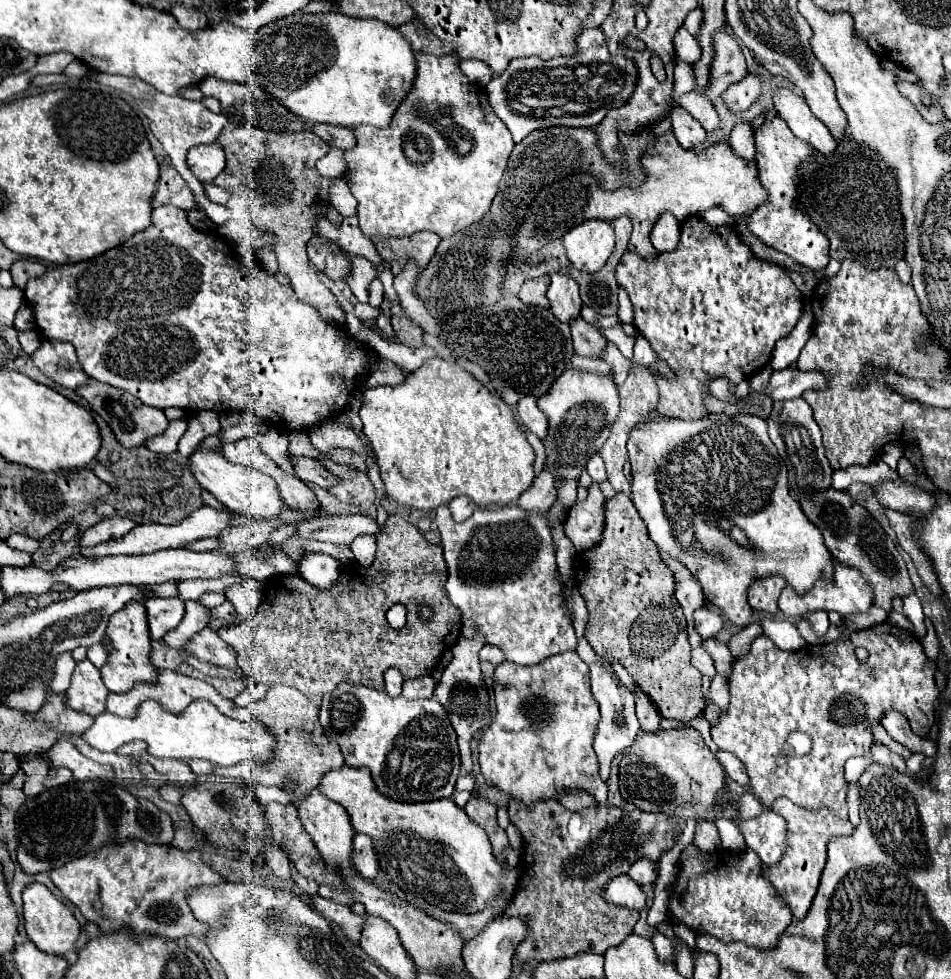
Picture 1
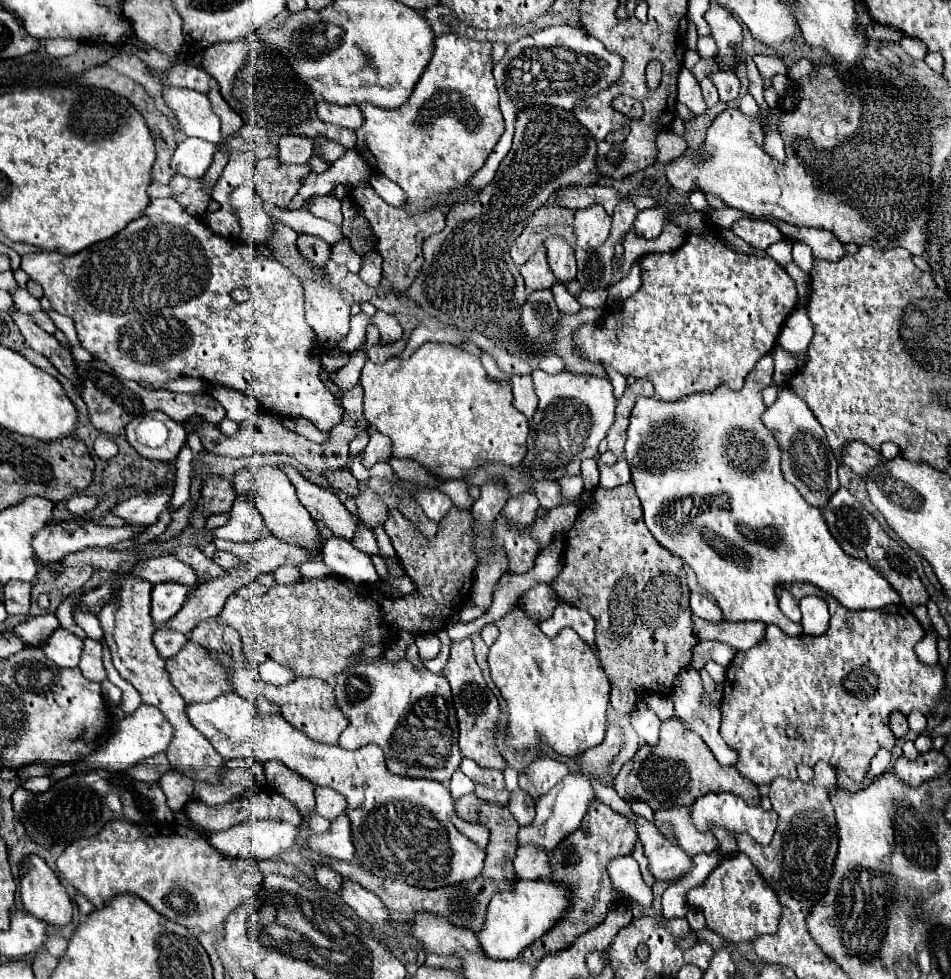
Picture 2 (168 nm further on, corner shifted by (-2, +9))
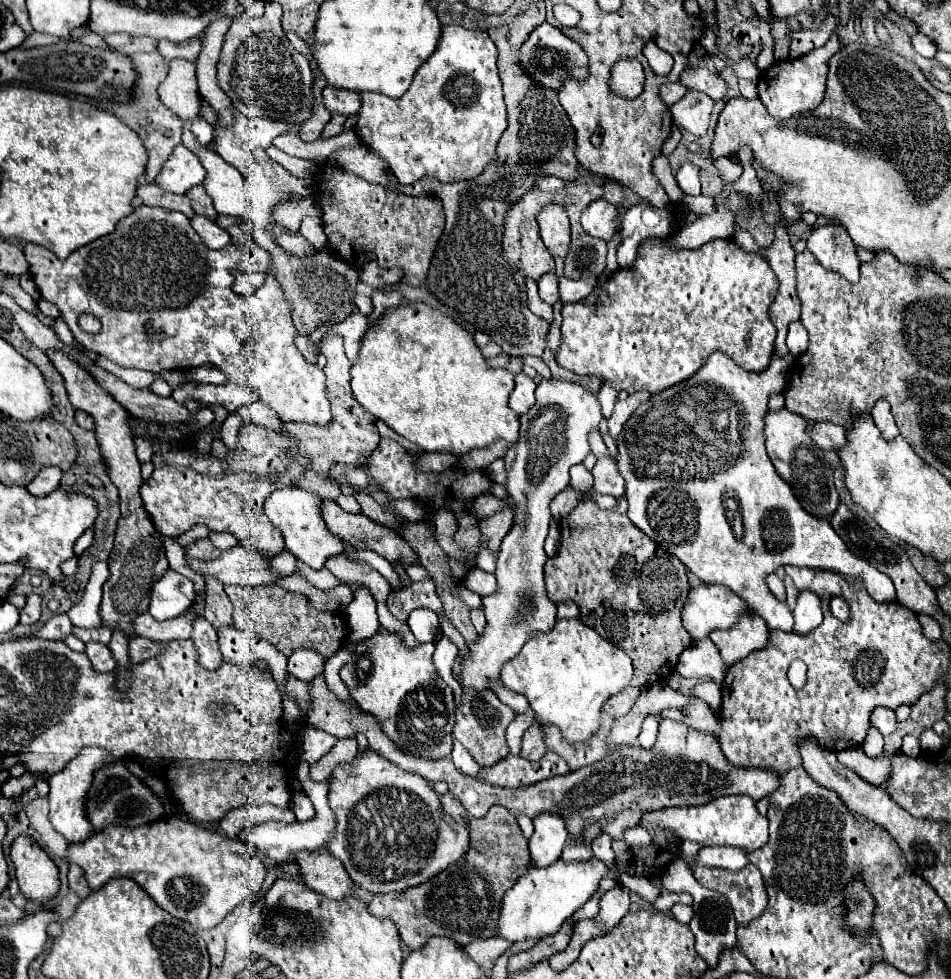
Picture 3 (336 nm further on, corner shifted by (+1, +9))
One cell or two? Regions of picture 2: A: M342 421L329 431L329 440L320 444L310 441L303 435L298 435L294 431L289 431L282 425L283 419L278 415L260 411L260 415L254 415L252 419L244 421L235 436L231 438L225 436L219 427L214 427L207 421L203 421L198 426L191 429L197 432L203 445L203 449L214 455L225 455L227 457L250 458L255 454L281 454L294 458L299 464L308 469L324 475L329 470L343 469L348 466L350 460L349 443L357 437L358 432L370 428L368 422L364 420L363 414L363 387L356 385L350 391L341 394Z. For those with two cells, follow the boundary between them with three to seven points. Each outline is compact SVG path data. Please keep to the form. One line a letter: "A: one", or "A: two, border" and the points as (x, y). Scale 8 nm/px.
A: one

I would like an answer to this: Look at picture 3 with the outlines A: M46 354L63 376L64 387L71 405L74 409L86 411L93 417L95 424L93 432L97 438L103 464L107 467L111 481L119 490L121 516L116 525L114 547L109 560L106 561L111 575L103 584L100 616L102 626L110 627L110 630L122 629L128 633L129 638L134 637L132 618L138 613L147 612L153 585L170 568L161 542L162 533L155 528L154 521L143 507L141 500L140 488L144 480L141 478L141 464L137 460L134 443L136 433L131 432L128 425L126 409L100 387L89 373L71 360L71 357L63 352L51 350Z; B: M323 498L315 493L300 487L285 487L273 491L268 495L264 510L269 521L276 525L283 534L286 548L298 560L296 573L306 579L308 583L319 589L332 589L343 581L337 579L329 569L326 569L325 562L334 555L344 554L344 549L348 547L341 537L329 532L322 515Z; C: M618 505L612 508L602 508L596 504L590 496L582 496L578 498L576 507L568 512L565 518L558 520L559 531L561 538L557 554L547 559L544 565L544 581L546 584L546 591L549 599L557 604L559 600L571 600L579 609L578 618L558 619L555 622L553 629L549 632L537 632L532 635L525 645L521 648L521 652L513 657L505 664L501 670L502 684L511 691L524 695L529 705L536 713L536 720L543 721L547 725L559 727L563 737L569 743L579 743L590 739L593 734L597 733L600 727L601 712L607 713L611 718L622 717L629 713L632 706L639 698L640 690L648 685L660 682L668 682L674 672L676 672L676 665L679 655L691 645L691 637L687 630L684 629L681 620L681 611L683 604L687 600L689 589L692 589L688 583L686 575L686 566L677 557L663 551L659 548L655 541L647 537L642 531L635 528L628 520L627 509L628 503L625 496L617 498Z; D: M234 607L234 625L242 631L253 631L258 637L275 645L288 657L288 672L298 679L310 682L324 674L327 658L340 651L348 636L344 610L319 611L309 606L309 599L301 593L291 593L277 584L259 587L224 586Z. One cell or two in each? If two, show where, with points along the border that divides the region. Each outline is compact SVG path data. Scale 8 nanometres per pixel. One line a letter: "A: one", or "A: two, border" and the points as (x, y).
A: one
B: two, border (298, 562), (303, 562), (312, 569), (324, 566)
C: two, border (578, 618), (618, 646), (631, 660), (632, 677), (624, 688), (605, 701), (602, 711)
D: two, border (288, 658), (297, 648), (314, 648), (326, 658)

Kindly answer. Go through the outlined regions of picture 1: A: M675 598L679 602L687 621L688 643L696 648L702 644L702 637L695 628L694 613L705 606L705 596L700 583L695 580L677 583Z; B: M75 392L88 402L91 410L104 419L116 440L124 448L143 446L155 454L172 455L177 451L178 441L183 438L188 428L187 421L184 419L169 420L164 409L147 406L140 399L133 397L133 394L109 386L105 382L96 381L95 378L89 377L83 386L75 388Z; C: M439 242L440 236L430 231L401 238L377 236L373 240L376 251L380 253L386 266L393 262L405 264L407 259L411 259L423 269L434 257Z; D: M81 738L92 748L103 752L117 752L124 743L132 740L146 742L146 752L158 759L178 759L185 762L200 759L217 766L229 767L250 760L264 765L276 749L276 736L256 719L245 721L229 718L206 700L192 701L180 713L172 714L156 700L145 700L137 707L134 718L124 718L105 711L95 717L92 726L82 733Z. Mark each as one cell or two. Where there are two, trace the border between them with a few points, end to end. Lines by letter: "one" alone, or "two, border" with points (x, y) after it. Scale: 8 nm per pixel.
A: one
B: two, border (171, 420), (161, 433), (149, 437), (143, 445)
C: one
D: one

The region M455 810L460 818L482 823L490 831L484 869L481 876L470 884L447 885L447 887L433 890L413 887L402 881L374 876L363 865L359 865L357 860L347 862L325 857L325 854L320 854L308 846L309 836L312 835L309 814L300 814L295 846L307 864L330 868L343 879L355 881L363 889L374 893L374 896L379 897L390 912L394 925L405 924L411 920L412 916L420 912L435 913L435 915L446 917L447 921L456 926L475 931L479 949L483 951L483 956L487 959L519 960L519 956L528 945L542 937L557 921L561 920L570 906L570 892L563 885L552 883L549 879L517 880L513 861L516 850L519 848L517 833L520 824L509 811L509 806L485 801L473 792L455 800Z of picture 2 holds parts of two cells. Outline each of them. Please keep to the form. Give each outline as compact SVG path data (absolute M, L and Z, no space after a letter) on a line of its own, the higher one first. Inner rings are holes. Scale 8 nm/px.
M474 792L455 800L455 810L460 818L465 819L465 821L482 823L482 825L486 825L490 831L484 869L481 876L477 877L477 880L474 880L474 882L470 884L447 885L447 887L433 890L413 887L413 885L407 885L406 883L402 883L402 881L394 881L392 879L374 876L373 873L367 871L363 865L359 865L357 860L347 862L325 857L325 854L320 854L320 852L308 846L309 836L312 835L309 814L300 814L295 846L297 846L303 860L307 861L307 864L330 868L332 871L336 872L338 876L343 877L343 879L355 881L355 883L359 883L363 889L367 889L367 891L374 893L374 896L379 897L379 900L382 900L382 904L384 904L388 912L390 912L390 918L396 926L409 922L412 916L417 913L428 912L446 917L447 921L450 921L450 923L465 929L471 929L471 931L475 931L475 933L478 934L479 930L482 930L487 905L490 904L492 896L499 892L511 890L517 882L513 861L515 859L516 850L519 848L517 833L520 824L517 823L516 819L509 811L509 806L480 799Z
M549 879L517 880L514 888L494 894L487 905L482 930L479 930L479 949L483 956L494 961L519 960L524 949L542 937L570 906L570 892Z

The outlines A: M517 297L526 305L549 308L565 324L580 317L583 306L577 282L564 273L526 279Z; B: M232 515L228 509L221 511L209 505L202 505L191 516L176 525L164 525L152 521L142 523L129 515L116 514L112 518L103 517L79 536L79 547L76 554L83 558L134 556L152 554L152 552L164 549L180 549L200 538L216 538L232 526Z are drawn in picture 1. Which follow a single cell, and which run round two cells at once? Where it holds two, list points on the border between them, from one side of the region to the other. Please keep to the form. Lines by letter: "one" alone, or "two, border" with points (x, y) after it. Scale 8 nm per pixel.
A: two, border (549, 275), (550, 281), (546, 291), (549, 307)
B: two, border (140, 522), (118, 537), (101, 541), (95, 545), (79, 547)

